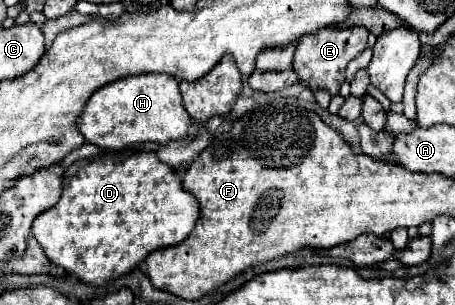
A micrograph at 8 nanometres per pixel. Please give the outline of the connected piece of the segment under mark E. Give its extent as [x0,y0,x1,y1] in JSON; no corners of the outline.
[292,29,367,95]

